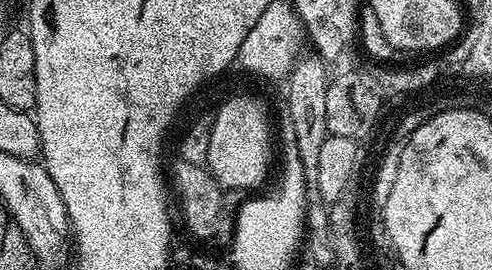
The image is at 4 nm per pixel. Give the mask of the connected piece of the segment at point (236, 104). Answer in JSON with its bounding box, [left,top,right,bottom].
[209,96,269,190]

